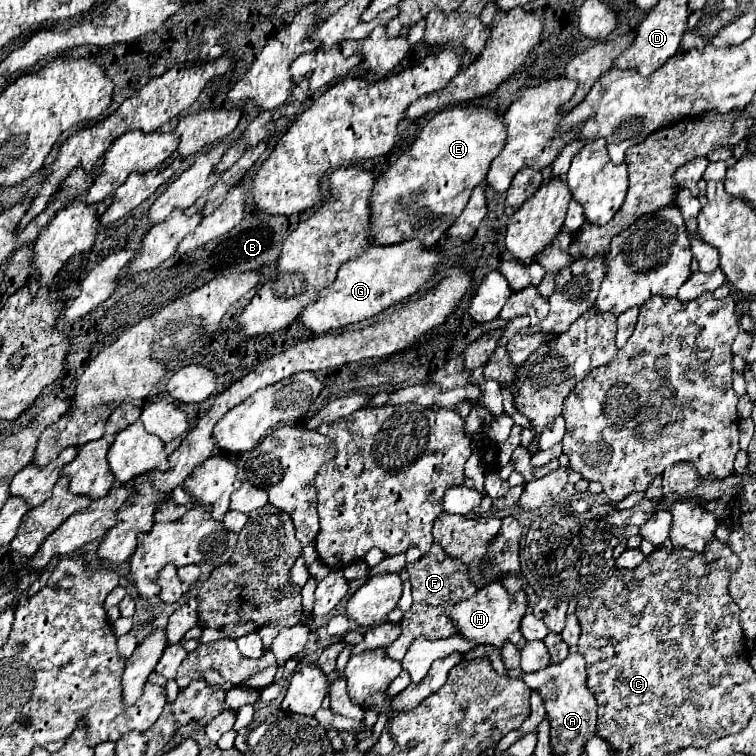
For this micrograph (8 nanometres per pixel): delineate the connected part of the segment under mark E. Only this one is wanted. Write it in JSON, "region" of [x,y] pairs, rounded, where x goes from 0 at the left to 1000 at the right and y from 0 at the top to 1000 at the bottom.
{"region":[[[610,142],[578,149],[544,194],[501,234],[493,253],[491,308],[499,324],[557,316],[575,324],[612,282],[626,250],[644,234],[649,213],[663,202],[671,168],[652,142]]]}

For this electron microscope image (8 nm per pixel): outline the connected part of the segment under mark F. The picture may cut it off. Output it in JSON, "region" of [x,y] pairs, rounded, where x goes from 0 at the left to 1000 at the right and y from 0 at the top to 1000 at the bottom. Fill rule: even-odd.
{"region":[[[579,718],[571,721],[570,726],[558,733],[550,722],[542,722],[537,730],[537,749],[541,758],[541,769],[546,774],[546,800],[541,808],[536,808],[536,816],[530,821],[533,837],[525,848],[520,848],[509,861],[515,869],[530,874],[533,866],[538,864],[541,853],[560,840],[562,845],[586,845],[599,837],[599,824],[594,821],[597,806],[612,795],[620,792],[631,782],[631,776],[620,769],[615,747],[610,742],[599,742]]]}

